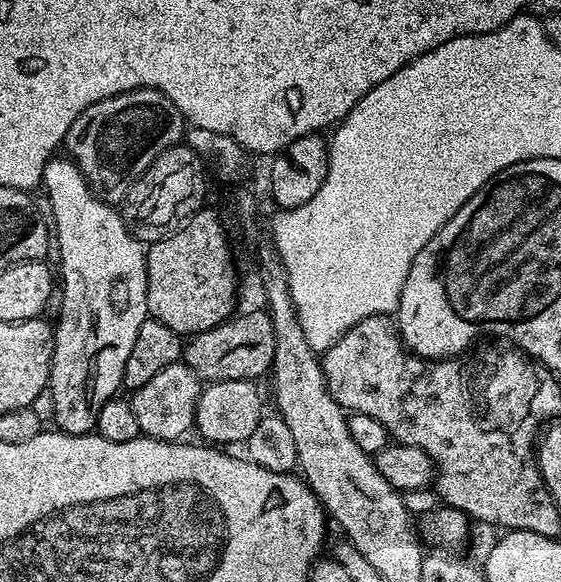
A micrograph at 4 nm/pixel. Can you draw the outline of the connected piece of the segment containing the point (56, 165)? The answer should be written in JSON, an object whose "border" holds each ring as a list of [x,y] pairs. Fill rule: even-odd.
{"border":[[[61,155],[51,156],[47,161],[44,171],[42,172],[41,188],[46,189],[46,197],[50,200],[50,213],[54,216],[54,225],[52,221],[52,233],[56,238],[56,249],[58,245],[58,257],[62,260],[62,277],[60,273],[60,297],[62,293],[62,306],[58,309],[58,325],[53,326],[54,331],[54,354],[50,364],[50,384],[48,386],[52,400],[55,403],[56,411],[54,412],[53,424],[63,433],[71,433],[77,437],[89,434],[94,429],[96,419],[100,415],[100,407],[108,403],[110,398],[115,396],[123,388],[122,380],[124,379],[124,363],[128,363],[128,354],[131,353],[132,347],[136,344],[136,334],[140,332],[140,323],[148,320],[148,279],[146,278],[146,249],[143,242],[137,237],[130,234],[130,228],[124,223],[121,212],[111,202],[102,201],[90,189],[78,165],[70,160],[69,156]]]}

